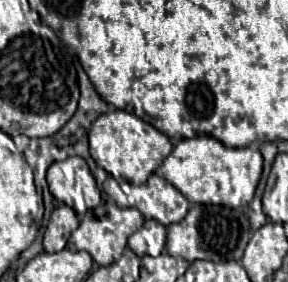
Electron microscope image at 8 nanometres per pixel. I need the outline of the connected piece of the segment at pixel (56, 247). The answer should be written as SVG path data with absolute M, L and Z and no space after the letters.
M55 196L53 197L57 204L53 210L53 213L51 214L49 226L47 226L47 230L45 230L45 238L43 238L43 244L45 244L45 252L59 252L59 250L63 250L63 248L67 246L71 232L73 232L73 230L75 230L75 228L77 228L80 223L77 215L79 214L79 210L75 210L75 208L69 208L65 202L57 200Z

